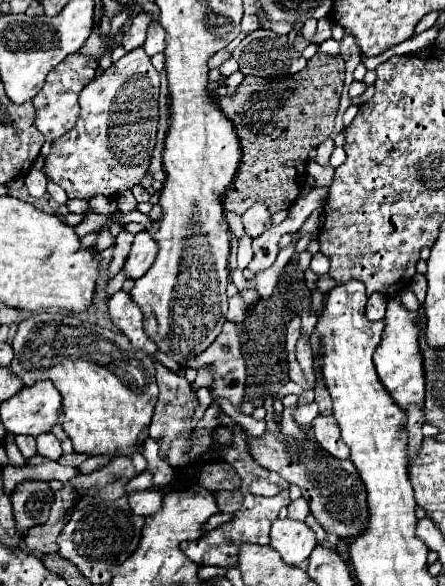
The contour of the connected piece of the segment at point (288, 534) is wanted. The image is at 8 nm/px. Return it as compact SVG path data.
M276 519L270 531L270 547L280 553L288 565L300 565L318 545L314 531L294 519Z

